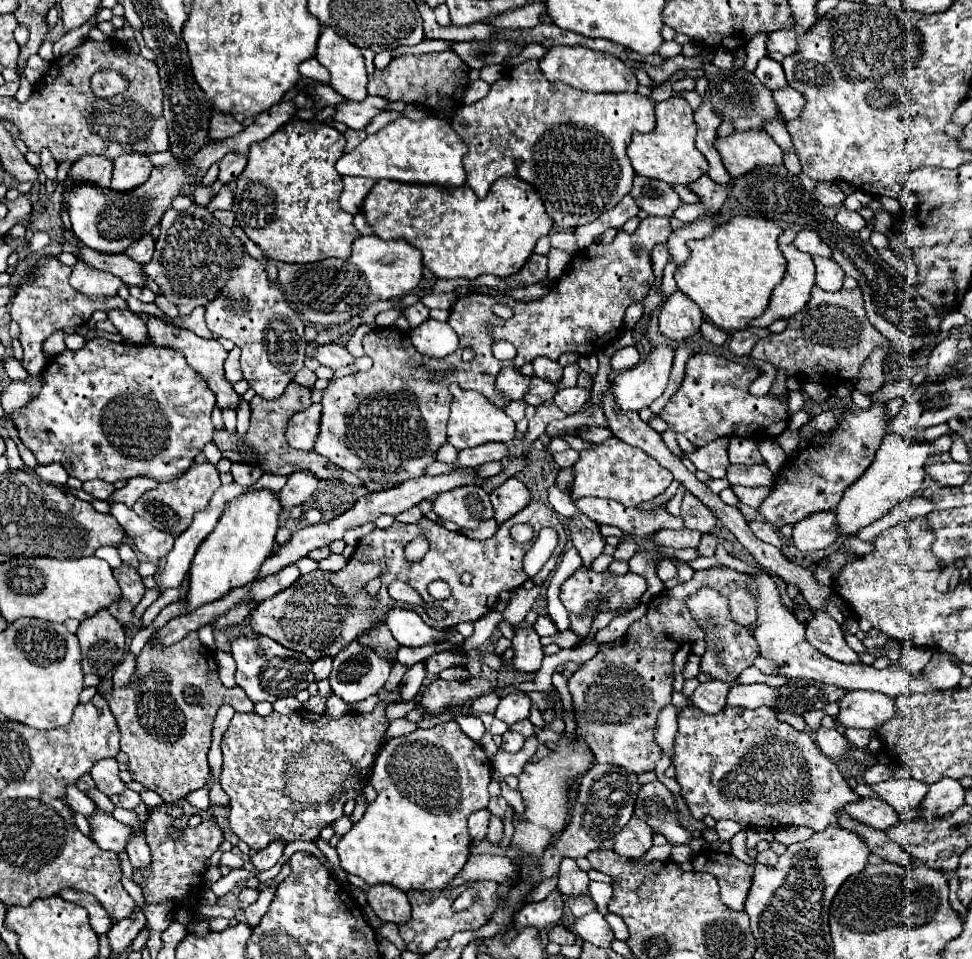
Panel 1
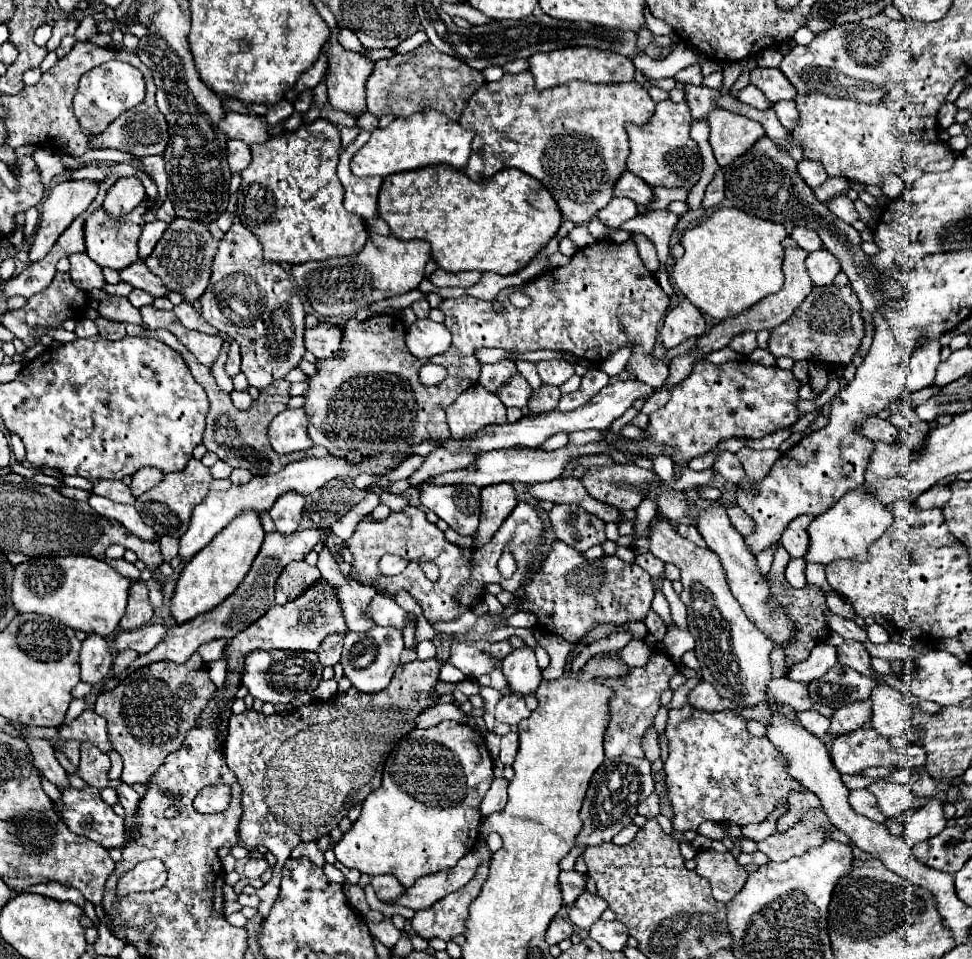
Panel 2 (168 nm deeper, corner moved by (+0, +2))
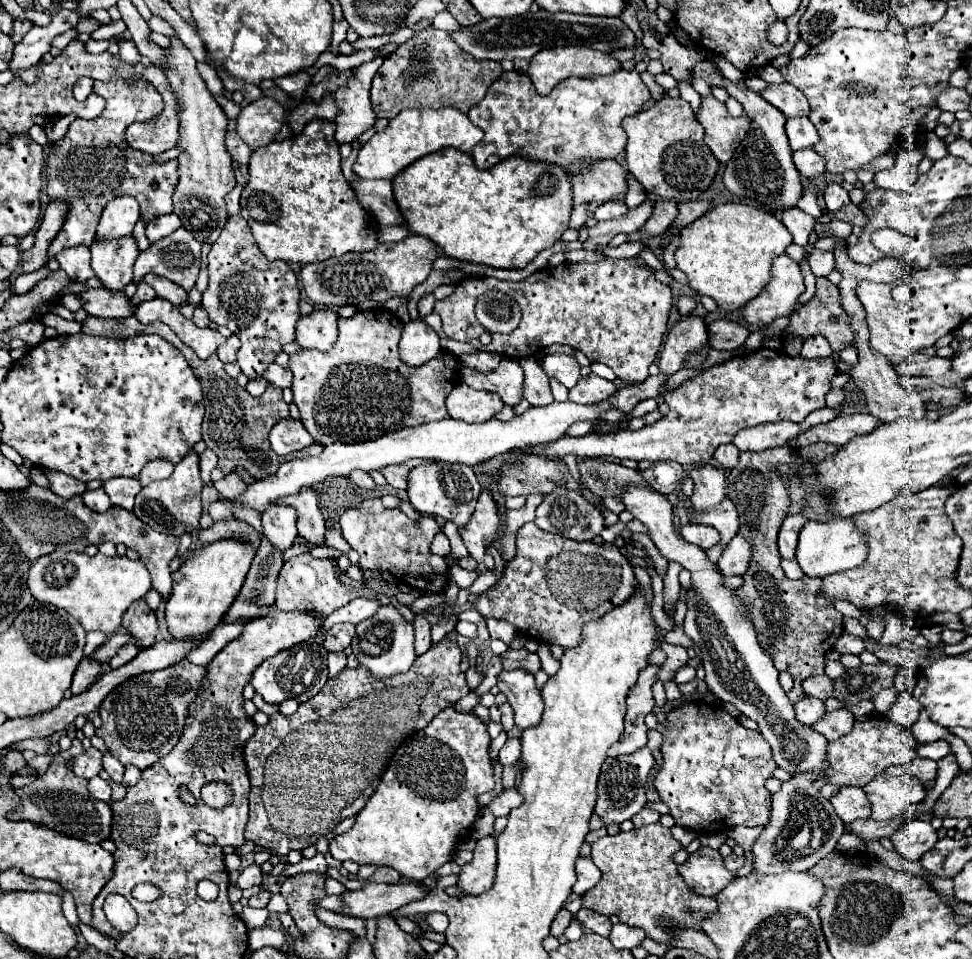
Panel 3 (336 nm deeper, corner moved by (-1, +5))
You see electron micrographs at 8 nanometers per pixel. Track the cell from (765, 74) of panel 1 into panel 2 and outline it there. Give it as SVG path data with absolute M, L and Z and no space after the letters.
M755 69L751 71L751 83L771 101L793 101L797 97L795 87L779 69Z

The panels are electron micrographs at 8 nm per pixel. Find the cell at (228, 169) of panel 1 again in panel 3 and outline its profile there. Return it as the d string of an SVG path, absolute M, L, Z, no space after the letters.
M228 120L228 134L226 134L226 150L232 156L232 160L236 160L238 164L248 164L252 150L248 148L248 144L244 144L244 140L240 140L240 136L236 134L236 124L234 120Z

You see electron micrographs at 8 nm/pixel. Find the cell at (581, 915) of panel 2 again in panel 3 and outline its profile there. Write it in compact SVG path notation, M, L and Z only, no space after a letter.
M580 908L580 912L576 914L576 918L578 918L578 922L582 926L586 926L588 930L592 930L592 932L596 932L600 936L608 936L608 932L612 928L612 922L610 922L608 916L600 914L596 910L590 910L590 908Z

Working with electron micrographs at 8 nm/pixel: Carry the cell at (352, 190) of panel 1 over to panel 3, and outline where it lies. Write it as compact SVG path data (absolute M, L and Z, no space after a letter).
M358 178L358 180L350 182L350 186L356 192L356 198L358 198L360 206L366 212L370 212L380 224L402 226L404 220L398 212L390 180L364 180L364 178Z

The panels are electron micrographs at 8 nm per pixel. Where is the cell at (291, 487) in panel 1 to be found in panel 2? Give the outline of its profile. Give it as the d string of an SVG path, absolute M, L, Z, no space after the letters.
M285 493L275 501L275 505L269 509L269 515L275 523L275 531L281 535L293 535L299 529L299 521L303 515L305 497L299 493Z

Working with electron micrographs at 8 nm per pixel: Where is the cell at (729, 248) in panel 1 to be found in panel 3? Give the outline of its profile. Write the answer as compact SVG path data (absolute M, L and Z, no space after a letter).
M730 202L714 206L708 214L682 228L676 264L696 294L710 296L720 310L732 312L764 290L772 280L772 260L784 254L790 242L788 228L774 214Z

